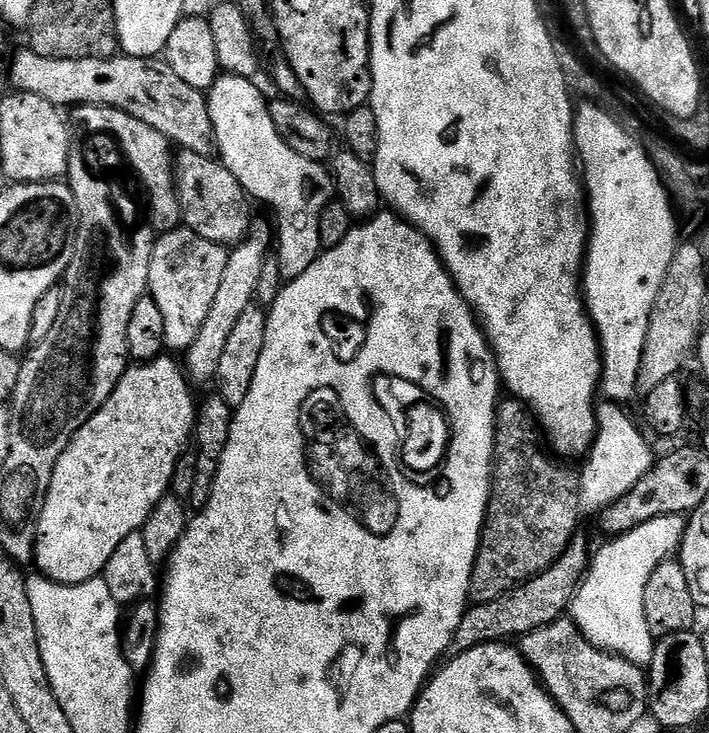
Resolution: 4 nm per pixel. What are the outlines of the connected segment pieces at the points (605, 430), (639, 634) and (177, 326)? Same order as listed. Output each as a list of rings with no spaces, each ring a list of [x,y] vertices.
[[[604,402],[597,407],[596,440],[586,457],[584,472],[580,476],[580,507],[585,513],[599,514],[605,508],[622,498],[640,479],[645,476],[654,463],[652,448],[648,440],[636,429],[636,424],[623,412],[616,402]]]
[[[659,516],[650,522],[642,522],[629,532],[619,533],[592,560],[592,569],[584,581],[579,581],[576,597],[572,599],[571,619],[576,621],[581,632],[592,644],[618,656],[625,656],[632,664],[651,665],[652,655],[656,649],[656,640],[646,622],[646,582],[650,574],[662,561],[669,559],[679,549],[680,539],[684,537],[684,516]]]
[[[184,226],[157,235],[154,254],[150,258],[148,292],[154,302],[158,302],[158,310],[162,310],[162,323],[166,326],[165,349],[183,353],[192,345],[194,338],[198,338],[198,330],[202,330],[202,322],[206,322],[210,306],[214,306],[228,253],[225,245],[210,242]]]

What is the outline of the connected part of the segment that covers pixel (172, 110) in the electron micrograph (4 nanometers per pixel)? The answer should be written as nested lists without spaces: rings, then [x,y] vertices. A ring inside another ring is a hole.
[[[28,46],[22,48],[16,57],[11,57],[13,89],[38,94],[38,98],[46,98],[46,102],[57,106],[99,104],[116,108],[138,118],[138,122],[146,122],[146,126],[158,130],[158,134],[172,141],[180,150],[208,150],[213,147],[212,123],[205,93],[194,86],[186,86],[186,82],[182,82],[178,74],[169,72],[159,59],[117,54],[108,59],[63,60],[39,57]]]

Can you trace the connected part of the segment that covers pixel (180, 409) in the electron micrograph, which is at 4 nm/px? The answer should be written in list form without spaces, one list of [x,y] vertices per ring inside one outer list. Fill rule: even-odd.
[[[161,354],[154,360],[133,363],[108,401],[77,430],[62,458],[58,458],[40,521],[36,524],[34,564],[48,579],[59,584],[81,584],[97,579],[106,562],[110,562],[114,550],[118,550],[130,534],[140,532],[154,506],[169,495],[171,488],[168,487],[176,476],[180,455],[193,439],[198,411],[198,400],[192,397],[193,385],[185,365],[171,358],[176,359]]]

